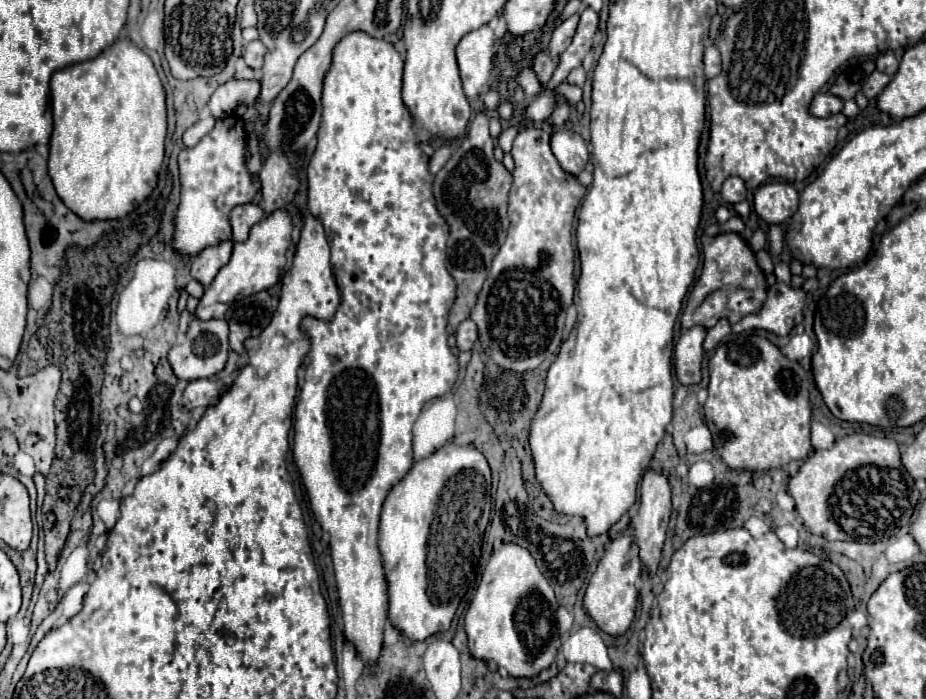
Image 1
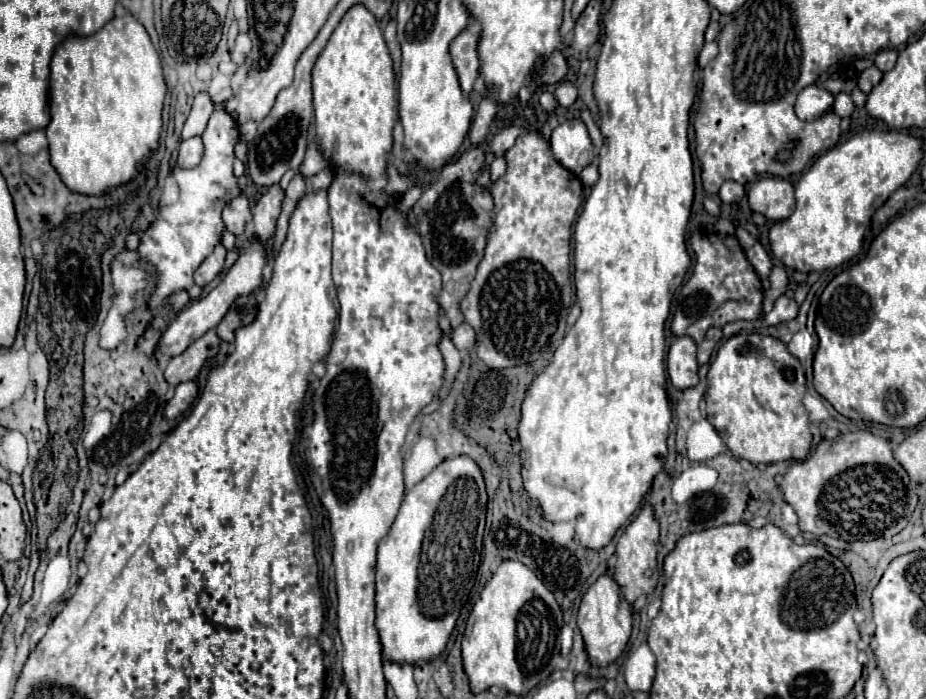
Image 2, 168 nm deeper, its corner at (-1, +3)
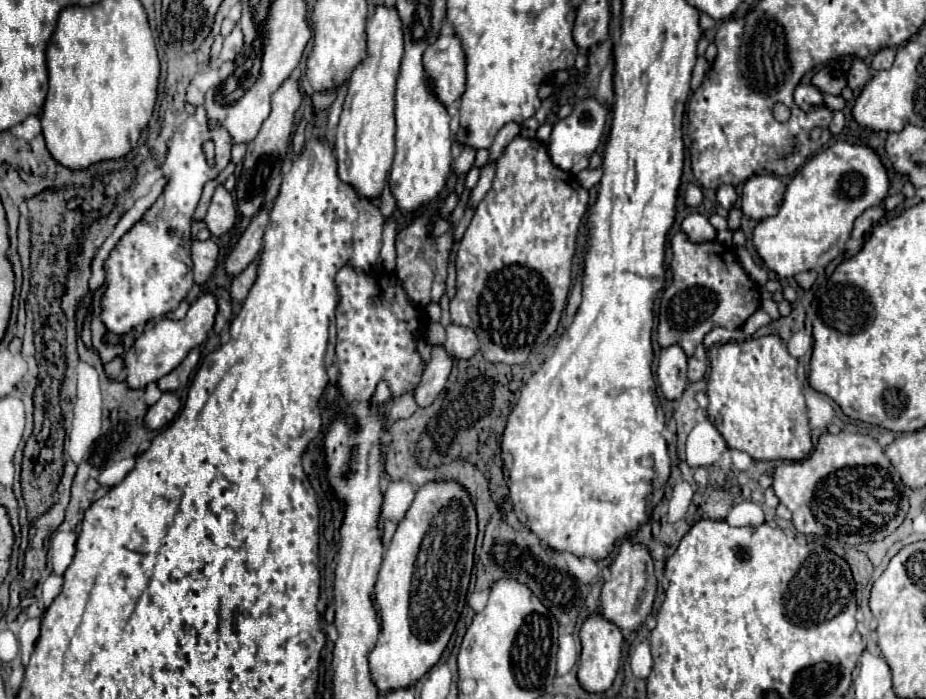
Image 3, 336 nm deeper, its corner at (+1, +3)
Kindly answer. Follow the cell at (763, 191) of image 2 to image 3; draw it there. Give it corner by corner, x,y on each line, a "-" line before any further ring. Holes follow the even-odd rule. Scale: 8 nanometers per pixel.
753,175
741,193
741,209
749,219
761,221
777,215
785,193
785,183
777,175

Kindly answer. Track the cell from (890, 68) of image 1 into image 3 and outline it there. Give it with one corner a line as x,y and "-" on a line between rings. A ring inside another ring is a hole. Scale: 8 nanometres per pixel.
885,47
885,49
881,49
881,51
873,57
871,67
873,67
875,71
879,71
879,69
889,69
889,67
893,65
895,53
897,53
897,49
895,49
895,47

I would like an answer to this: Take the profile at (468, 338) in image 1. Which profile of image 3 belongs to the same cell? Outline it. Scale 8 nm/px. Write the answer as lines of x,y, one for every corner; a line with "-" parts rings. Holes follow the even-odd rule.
449,325
447,327
447,341
445,351
453,359
471,359
479,351
477,335
469,327
461,325

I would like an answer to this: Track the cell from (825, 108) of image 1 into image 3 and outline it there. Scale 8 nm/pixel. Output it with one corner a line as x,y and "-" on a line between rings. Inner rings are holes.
797,85
793,97
795,97
795,103
797,103
803,111
809,111
811,107
823,105
823,95
821,95
821,91
819,91
817,87
813,87
813,85

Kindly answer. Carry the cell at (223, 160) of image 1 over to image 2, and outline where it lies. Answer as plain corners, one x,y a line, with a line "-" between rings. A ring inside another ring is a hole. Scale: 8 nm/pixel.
215,111
209,119
209,125
203,133
205,153
197,167
181,169
177,163
173,167
173,175
179,183
179,201
175,205
163,207
155,219
155,223
141,235
139,255
141,261
155,265
159,273
159,281
155,293
151,295
149,307
161,305
171,293
179,289
189,289
193,285
193,271
201,265
201,261
213,253
215,245
221,243
223,225
223,205
243,195
237,177
233,175
233,147
239,141
239,127
235,119
227,111

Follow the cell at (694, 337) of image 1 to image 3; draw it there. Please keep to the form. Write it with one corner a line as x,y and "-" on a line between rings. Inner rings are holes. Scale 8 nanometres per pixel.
679,345
661,351
657,363
657,383
669,401
683,395
687,387
687,357

